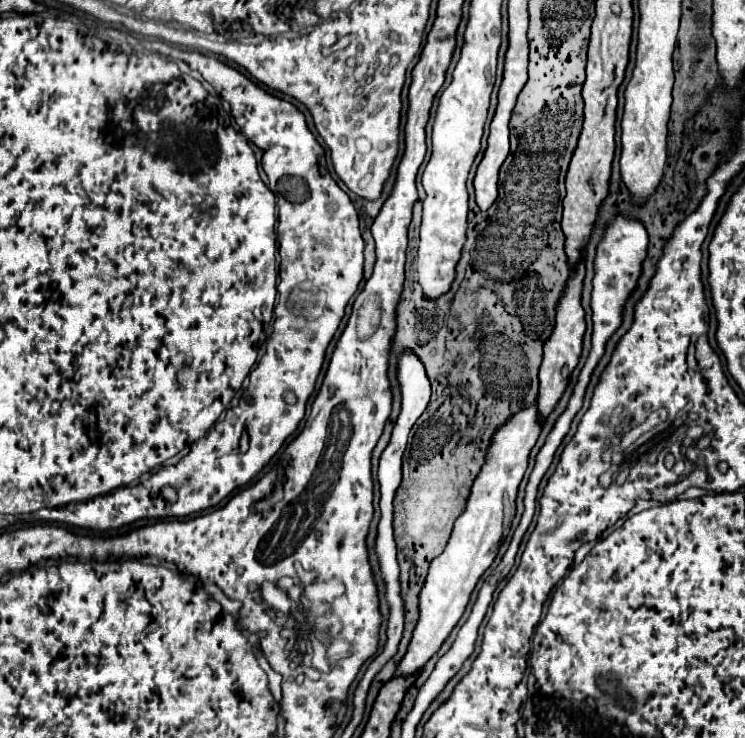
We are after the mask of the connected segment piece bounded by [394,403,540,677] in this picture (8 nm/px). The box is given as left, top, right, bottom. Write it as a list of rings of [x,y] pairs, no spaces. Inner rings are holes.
[[[532,403],[520,411],[516,411],[508,423],[504,423],[496,433],[492,433],[492,445],[488,445],[488,453],[484,457],[484,469],[480,469],[476,481],[472,483],[464,513],[456,519],[450,541],[440,553],[440,557],[432,559],[428,577],[424,581],[424,589],[420,591],[418,605],[420,617],[416,629],[412,633],[406,655],[396,667],[394,677],[416,675],[432,655],[438,653],[444,639],[452,633],[458,619],[462,617],[468,599],[482,577],[482,573],[492,565],[504,537],[510,531],[514,513],[516,513],[516,493],[518,485],[528,467],[528,455],[540,435],[540,417],[538,403]]]

